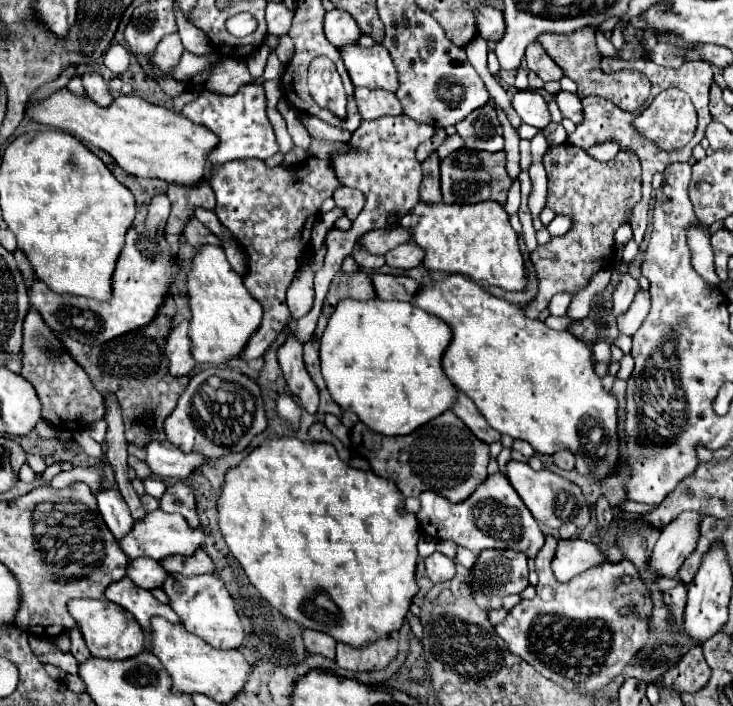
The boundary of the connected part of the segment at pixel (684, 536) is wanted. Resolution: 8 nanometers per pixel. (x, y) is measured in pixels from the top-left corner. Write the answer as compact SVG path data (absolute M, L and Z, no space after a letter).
M680 514L680 518L672 520L662 532L650 556L650 570L656 576L676 578L678 568L682 566L684 558L692 552L696 544L698 524L702 514Z

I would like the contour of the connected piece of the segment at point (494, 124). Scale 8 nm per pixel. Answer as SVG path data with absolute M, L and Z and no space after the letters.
M490 102L468 114L464 120L460 120L456 124L456 130L464 138L468 148L488 152L498 152L504 148L502 124L498 122L496 108Z

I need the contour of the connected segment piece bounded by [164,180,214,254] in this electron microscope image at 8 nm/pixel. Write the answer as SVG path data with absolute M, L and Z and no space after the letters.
M198 182L194 186L176 186L170 184L168 186L168 198L172 202L172 212L170 218L166 222L166 242L172 248L172 254L176 252L178 246L178 236L182 234L182 226L186 224L188 216L192 216L192 210L196 206L204 206L204 208L214 208L214 192L210 188L210 182Z

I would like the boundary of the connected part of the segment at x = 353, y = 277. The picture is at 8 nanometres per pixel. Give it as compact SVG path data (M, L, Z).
M340 270L336 274L336 278L332 280L330 284L330 290L328 290L328 296L324 300L324 306L322 306L322 314L320 314L320 320L318 320L318 328L316 328L316 336L320 338L320 334L324 332L326 328L326 322L332 314L332 310L336 308L336 304L342 300L342 298L356 298L356 300L368 300L368 298L374 298L374 288L372 288L372 282L370 282L370 276L362 270L356 270L352 274L346 274L344 270Z

